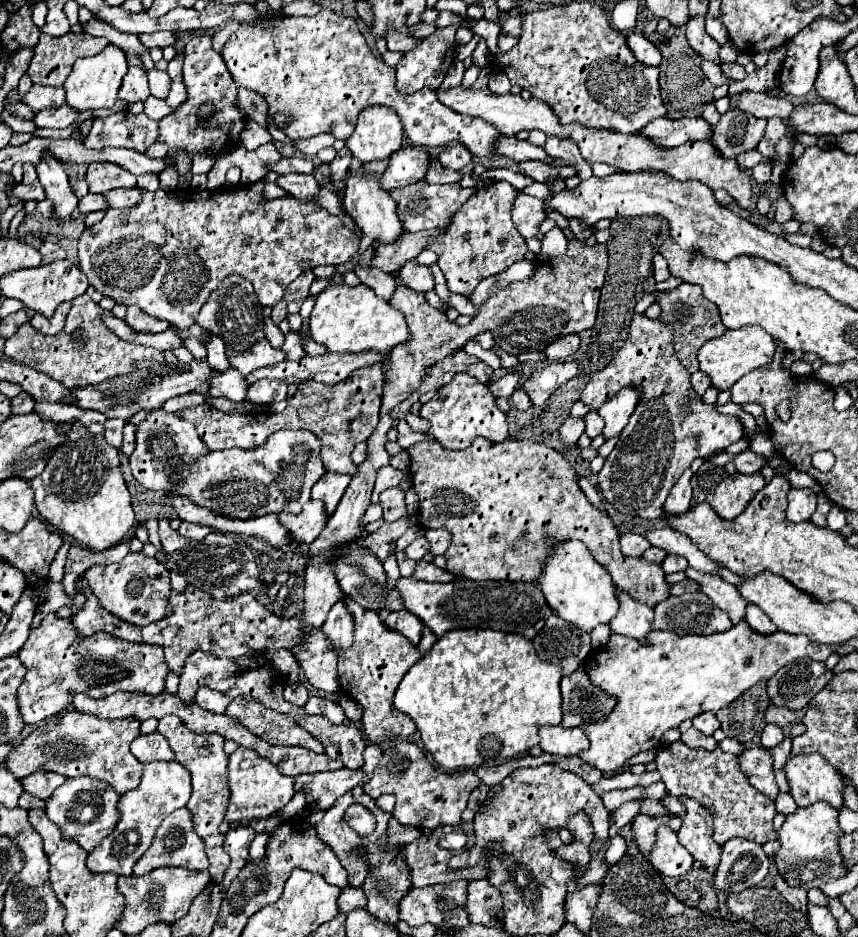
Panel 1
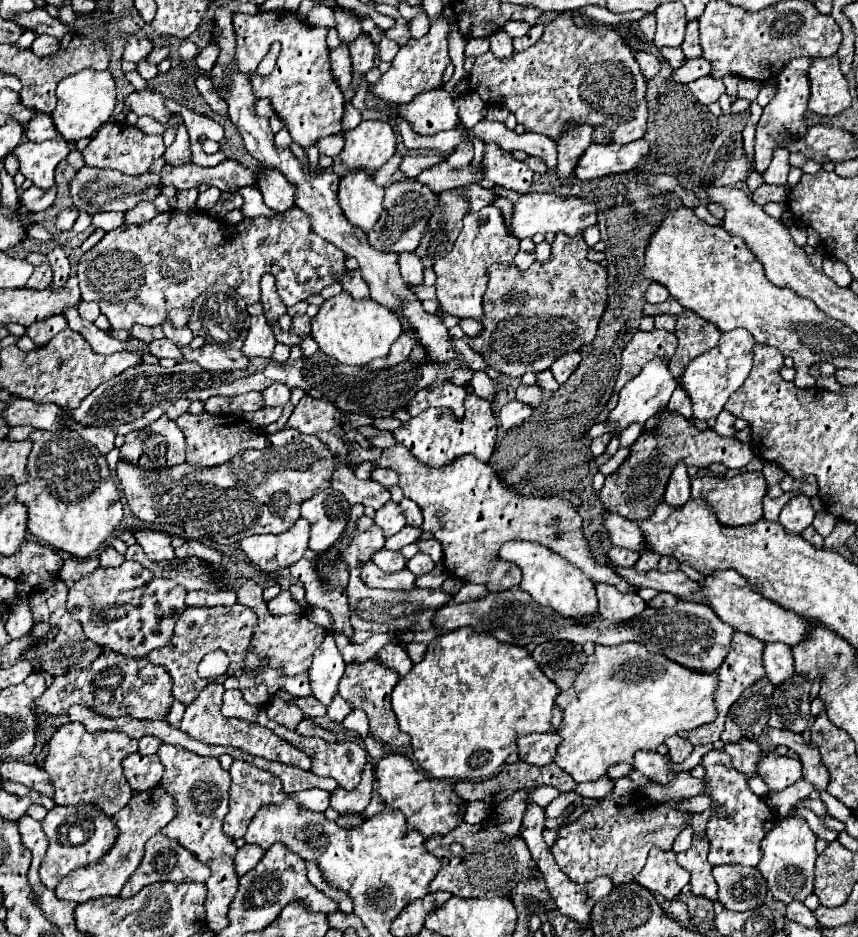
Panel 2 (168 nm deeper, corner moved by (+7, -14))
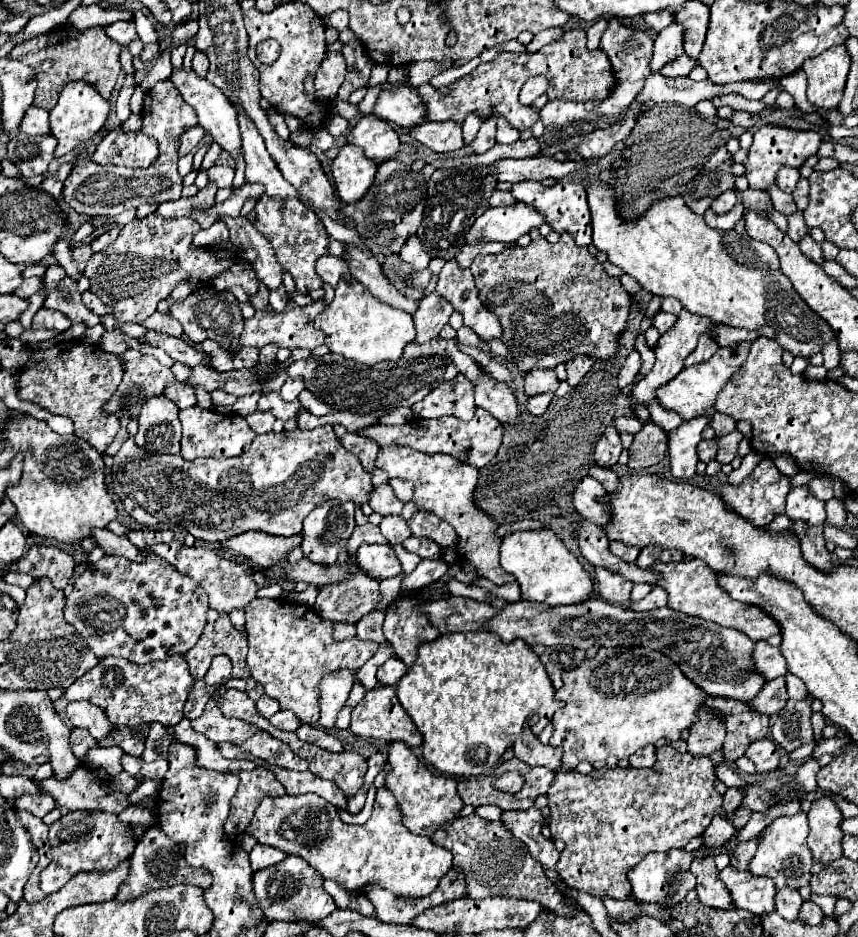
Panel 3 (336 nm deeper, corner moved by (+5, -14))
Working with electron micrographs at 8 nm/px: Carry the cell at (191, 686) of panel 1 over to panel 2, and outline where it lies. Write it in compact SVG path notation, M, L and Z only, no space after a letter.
M196 699L194 705L188 705L184 711L184 719L180 723L180 729L184 733L188 733L190 737L202 741L202 743L210 743L210 745L230 745L230 747L238 747L250 755L258 755L264 757L268 761L280 761L286 765L296 765L300 769L310 769L310 757L300 751L298 747L290 745L288 741L276 737L274 731L256 725L256 723L248 723L248 721L240 721L240 719L226 719L222 715L206 715L206 699Z

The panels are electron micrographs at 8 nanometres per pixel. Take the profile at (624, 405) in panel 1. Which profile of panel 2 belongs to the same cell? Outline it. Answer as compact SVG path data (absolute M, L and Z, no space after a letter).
M652 359L648 365L644 365L644 369L622 387L622 391L618 393L618 403L616 403L616 407L610 411L610 415L606 419L608 425L616 423L616 429L612 431L612 435L618 435L620 431L624 431L632 423L638 423L640 427L644 427L644 423L652 415L656 415L656 411L666 407L666 403L670 401L670 395L676 389L676 385L678 383L674 381L674 377L668 371L668 363L662 363L660 359Z

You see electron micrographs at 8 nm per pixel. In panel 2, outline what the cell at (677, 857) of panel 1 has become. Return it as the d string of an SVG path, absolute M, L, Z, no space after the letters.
M654 847L650 849L648 861L638 873L636 881L652 893L660 893L666 899L674 899L684 889L684 885L688 885L690 875L676 863L674 851L660 851Z

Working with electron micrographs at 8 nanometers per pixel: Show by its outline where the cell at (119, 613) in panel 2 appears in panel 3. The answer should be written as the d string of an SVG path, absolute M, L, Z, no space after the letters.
M104 555L98 563L90 563L80 577L74 581L74 591L66 597L64 619L84 637L88 647L98 659L104 657L124 657L130 663L146 665L150 661L162 661L172 655L182 655L190 651L200 639L206 627L208 595L190 579L178 573L170 565L160 563L136 563L124 557Z

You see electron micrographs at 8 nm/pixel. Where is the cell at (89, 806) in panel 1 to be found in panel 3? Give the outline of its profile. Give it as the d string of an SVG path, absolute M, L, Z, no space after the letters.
M70 811L50 827L52 863L40 875L40 887L46 895L60 891L76 873L82 871L112 871L122 859L134 853L136 839L128 823L118 821L116 815L104 811Z

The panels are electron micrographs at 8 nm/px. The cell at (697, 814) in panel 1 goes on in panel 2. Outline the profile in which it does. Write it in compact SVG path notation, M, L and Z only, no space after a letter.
M706 835L694 837L690 849L676 853L678 865L690 873L690 887L694 895L704 895L716 901L716 881L712 879L712 865L706 859L708 839Z

